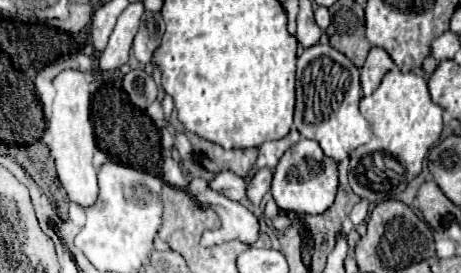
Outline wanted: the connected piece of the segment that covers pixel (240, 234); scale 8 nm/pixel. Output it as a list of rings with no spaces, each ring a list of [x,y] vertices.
[[[193,178],[189,184],[189,192],[201,204],[211,206],[217,212],[217,216],[221,218],[219,228],[215,228],[213,232],[203,232],[201,244],[205,248],[211,248],[211,246],[217,246],[223,242],[231,242],[231,240],[239,240],[247,246],[257,242],[259,232],[261,232],[259,220],[243,204],[227,200],[219,192],[211,192],[211,188],[207,186],[207,182],[203,178]]]

